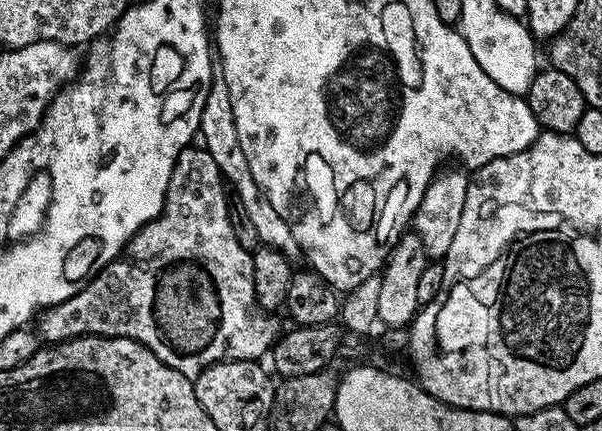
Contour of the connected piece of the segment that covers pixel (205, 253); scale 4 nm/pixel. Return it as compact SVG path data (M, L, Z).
M190 147L184 149L177 156L177 162L173 168L173 174L167 187L165 196L165 208L154 221L149 221L140 231L127 242L121 254L118 255L103 271L99 271L85 286L71 299L63 303L51 306L50 309L44 310L36 318L35 329L39 334L40 340L45 343L56 343L64 341L71 337L129 337L133 341L138 341L143 347L147 347L161 362L175 371L179 371L185 377L196 379L209 365L216 365L219 361L257 361L261 356L268 354L272 350L273 342L279 336L279 328L272 321L272 316L261 315L256 321L253 318L255 314L255 287L253 286L253 259L250 250L239 247L239 239L235 239L235 231L231 231L231 219L229 218L230 198L227 194L227 182L221 176L219 167L215 159L204 147Z

